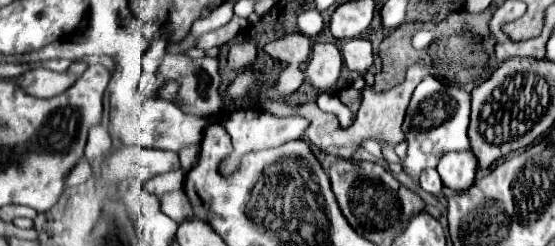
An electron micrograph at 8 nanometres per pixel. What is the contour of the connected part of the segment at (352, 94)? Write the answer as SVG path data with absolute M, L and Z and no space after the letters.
M342 89L340 91L340 99L344 105L348 105L352 109L352 113L356 113L358 109L358 103L362 101L362 89L356 91L356 89Z

